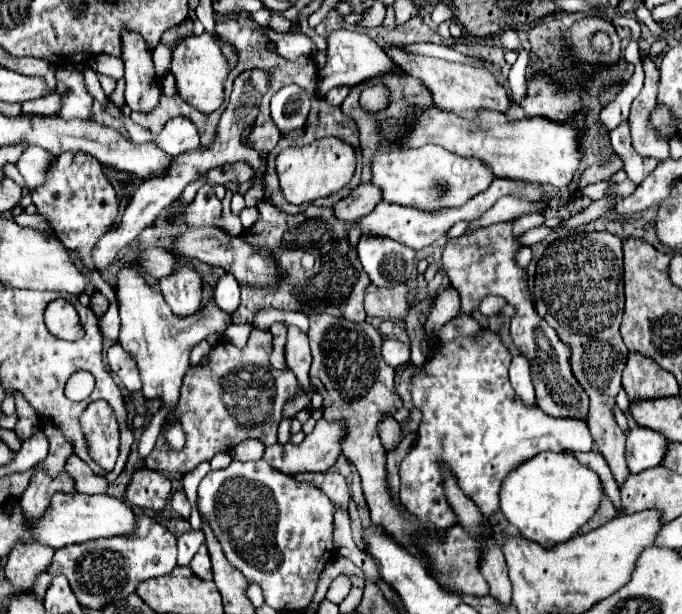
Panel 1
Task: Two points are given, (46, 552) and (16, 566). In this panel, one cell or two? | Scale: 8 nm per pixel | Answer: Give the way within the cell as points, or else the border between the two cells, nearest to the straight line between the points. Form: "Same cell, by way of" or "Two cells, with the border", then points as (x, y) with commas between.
Same cell, by way of (31, 565)

